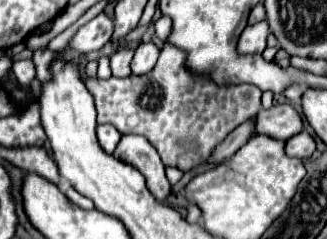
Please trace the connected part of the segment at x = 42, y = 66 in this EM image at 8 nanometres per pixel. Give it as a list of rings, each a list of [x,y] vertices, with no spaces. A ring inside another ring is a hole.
[[[42,49],[42,51],[36,51],[34,53],[34,65],[36,65],[36,79],[42,81],[46,79],[46,75],[50,75],[48,67],[50,67],[50,59],[54,59],[54,51],[48,51],[48,49]]]

